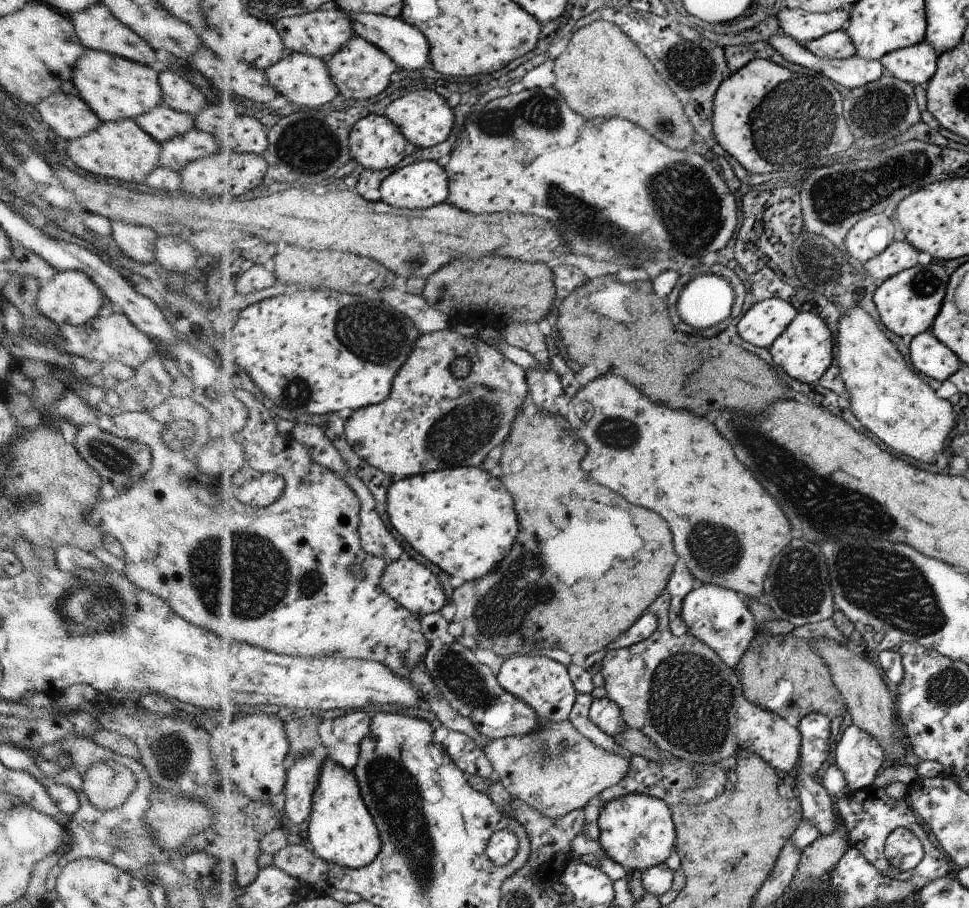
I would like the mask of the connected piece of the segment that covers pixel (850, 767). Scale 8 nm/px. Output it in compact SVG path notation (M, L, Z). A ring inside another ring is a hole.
M847 722L834 750L834 762L852 792L858 794L874 782L884 762L884 749L876 737Z

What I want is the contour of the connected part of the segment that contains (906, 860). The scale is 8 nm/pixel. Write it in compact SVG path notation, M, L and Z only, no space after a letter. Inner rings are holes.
M900 826L888 834L886 858L890 858L890 864L909 871L922 860L923 856L922 843L910 830Z

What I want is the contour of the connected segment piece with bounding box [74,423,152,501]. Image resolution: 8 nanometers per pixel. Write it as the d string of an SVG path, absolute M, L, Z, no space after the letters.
M94 423L80 425L75 435L74 445L78 454L99 474L100 494L104 501L120 496L132 488L151 467L151 448L140 441L117 437Z

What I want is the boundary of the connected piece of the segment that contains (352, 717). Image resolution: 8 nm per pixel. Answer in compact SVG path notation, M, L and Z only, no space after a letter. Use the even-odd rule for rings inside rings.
M364 710L338 717L333 722L335 736L344 742L361 745L372 732L374 715Z

